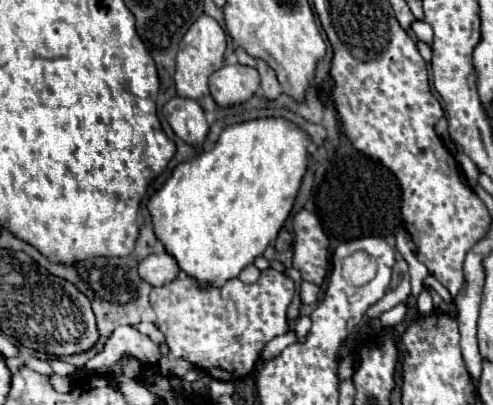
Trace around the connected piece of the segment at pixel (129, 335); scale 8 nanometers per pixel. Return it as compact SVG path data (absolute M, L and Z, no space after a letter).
M117 327L113 335L107 339L101 353L87 361L85 369L89 373L105 373L113 363L117 363L121 353L127 351L141 363L157 363L161 357L159 345L153 343L147 335L141 335L133 327Z

